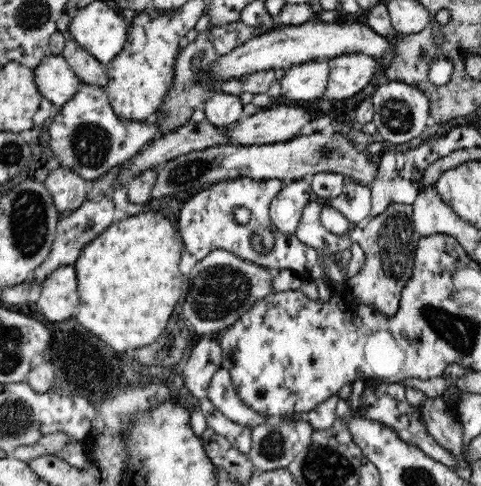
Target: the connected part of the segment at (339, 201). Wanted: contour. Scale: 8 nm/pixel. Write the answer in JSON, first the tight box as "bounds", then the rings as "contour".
{"bounds":[327,178,373,226],"contour":[[[345,178],[341,194],[328,203],[327,207],[339,211],[353,226],[369,219],[373,209],[370,188],[355,184],[349,178]]]}

